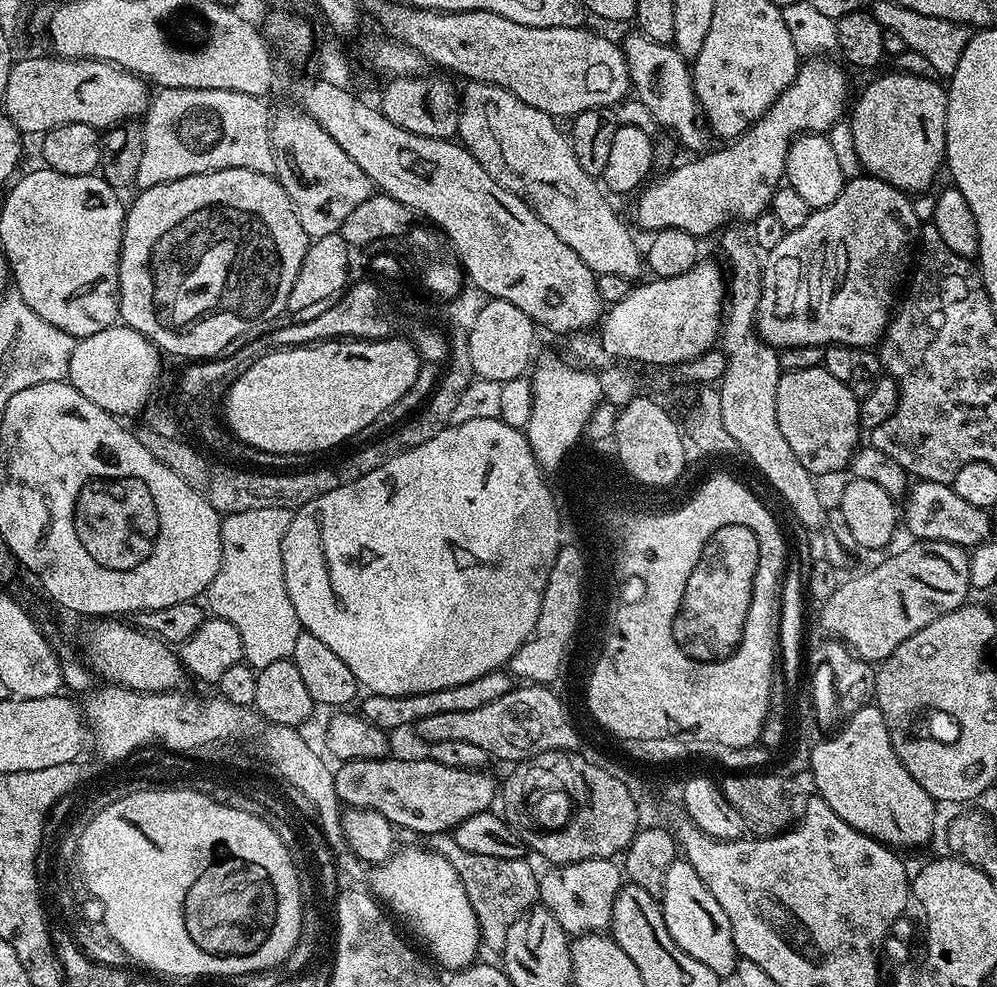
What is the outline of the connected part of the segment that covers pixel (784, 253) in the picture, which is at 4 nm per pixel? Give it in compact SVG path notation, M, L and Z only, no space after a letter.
M859 174L845 183L842 194L838 194L830 206L815 209L798 230L785 232L782 242L762 260L756 335L777 350L794 346L824 348L833 344L868 350L879 345L894 315L892 291L896 288L896 279L904 272L908 251L911 248L913 251L922 224L915 216L912 203L909 193L901 192L876 176Z

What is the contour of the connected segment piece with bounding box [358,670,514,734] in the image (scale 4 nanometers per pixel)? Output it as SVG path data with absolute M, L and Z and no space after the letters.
M497 670L487 672L478 678L470 678L470 682L462 682L458 686L446 686L442 690L430 690L422 694L410 694L409 696L374 696L365 695L365 700L359 701L359 715L366 722L378 726L384 732L395 734L403 724L415 726L422 718L431 718L434 714L454 714L461 710L478 710L488 703L502 698L502 694L511 692L514 680L507 671Z

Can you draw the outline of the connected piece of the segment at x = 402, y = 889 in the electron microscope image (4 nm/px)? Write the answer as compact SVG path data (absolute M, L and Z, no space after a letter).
M403 848L393 852L392 857L371 869L371 895L375 896L381 905L386 906L393 917L401 916L412 927L413 934L428 947L427 955L441 969L442 967L448 968L447 970L469 968L477 959L476 951L481 951L482 948L480 927L470 906L470 898L466 898L466 890L454 866L450 866L450 862L439 851L427 852L424 848Z

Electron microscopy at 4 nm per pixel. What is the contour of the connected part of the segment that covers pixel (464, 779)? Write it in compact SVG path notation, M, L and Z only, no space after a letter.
M427 758L392 759L343 761L335 769L334 778L341 805L374 810L397 829L409 828L432 836L435 832L451 833L466 818L489 811L492 799L497 799L498 784L487 776L487 771L442 766Z

